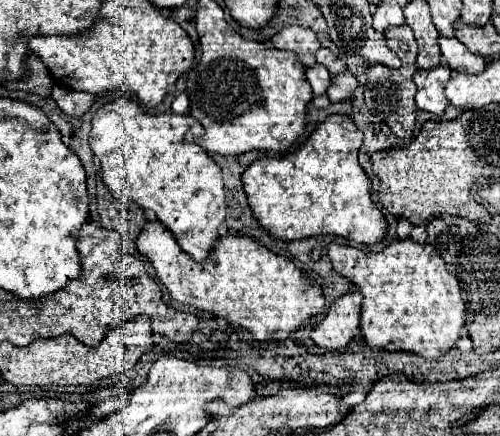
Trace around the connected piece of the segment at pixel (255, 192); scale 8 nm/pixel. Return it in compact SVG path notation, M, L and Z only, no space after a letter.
M347 115L321 121L309 139L285 157L259 157L243 173L249 207L259 225L277 239L293 241L315 235L339 235L373 245L387 235L387 221L371 201L371 181L357 161L363 133Z

